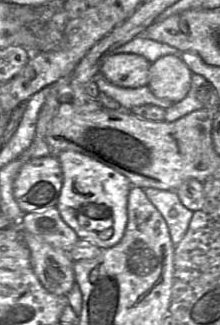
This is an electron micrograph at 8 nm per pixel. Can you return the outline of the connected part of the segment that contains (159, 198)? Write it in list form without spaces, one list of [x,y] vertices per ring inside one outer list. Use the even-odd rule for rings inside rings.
[[[147,187],[144,191],[166,220],[171,240],[176,246],[186,234],[194,212],[181,203],[176,190]]]

